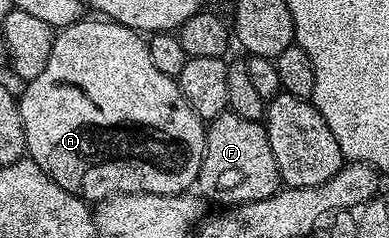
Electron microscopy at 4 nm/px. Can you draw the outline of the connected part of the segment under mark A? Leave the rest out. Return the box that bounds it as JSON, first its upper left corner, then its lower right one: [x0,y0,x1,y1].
[18,20,206,204]

